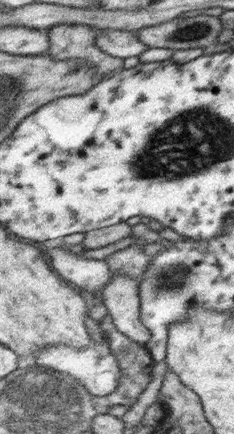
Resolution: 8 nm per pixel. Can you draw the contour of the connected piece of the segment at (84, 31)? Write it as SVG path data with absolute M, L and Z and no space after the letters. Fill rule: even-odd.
M57 24L54 28L47 31L50 44L48 52L44 54L51 56L51 58L57 58L58 60L72 60L73 58L85 60L85 62L89 62L95 68L99 76L110 76L123 68L122 64L124 64L124 59L110 56L110 54L104 52L97 45L97 36L99 36L99 32L99 28L88 25Z

